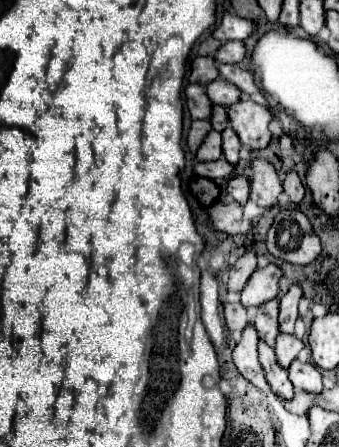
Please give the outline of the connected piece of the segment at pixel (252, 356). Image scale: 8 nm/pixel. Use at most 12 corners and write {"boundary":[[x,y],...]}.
{"boundary":[[250,324],[234,348],[234,364],[260,390],[270,388]]}

